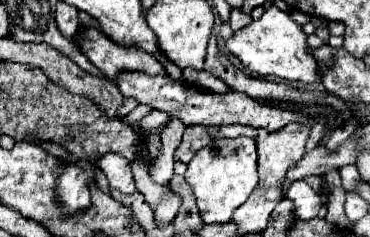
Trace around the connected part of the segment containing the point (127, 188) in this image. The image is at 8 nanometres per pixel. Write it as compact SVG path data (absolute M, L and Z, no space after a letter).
M109 154L105 158L99 158L95 160L95 164L105 172L107 180L109 180L109 186L113 190L119 190L123 194L131 194L137 190L135 186L135 178L131 174L131 162L117 156L117 154Z

